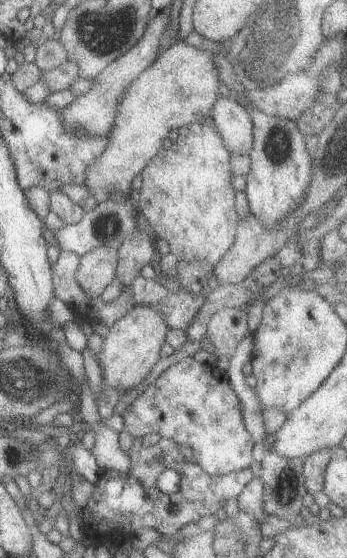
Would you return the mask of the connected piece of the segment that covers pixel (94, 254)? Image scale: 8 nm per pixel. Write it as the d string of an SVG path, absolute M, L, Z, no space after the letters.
M99 246L84 253L79 258L76 272L76 284L90 298L96 298L103 289L114 280L116 268L116 249Z

